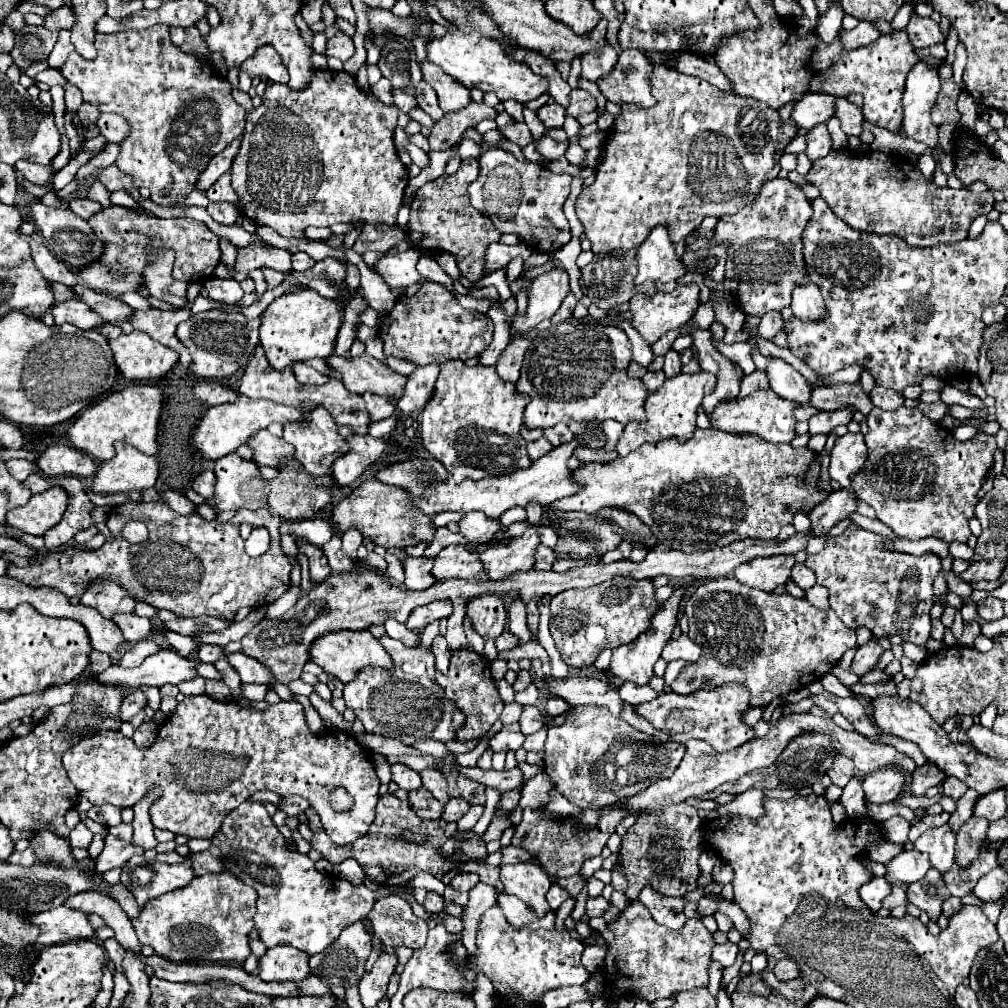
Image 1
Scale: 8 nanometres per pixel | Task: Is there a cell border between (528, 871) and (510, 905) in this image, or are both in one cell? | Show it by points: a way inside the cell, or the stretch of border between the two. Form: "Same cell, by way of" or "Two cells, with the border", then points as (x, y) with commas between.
Two cells, with the border (504, 891), (507, 894), (520, 898), (520, 901), (525, 902), (528, 909), (531, 909), (536, 914), (536, 917), (540, 919), (543, 919), (551, 911)

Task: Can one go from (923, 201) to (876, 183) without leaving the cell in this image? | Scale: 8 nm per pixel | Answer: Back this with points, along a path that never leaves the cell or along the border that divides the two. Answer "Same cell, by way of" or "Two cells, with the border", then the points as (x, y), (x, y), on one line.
Same cell, by way of (900, 186)

